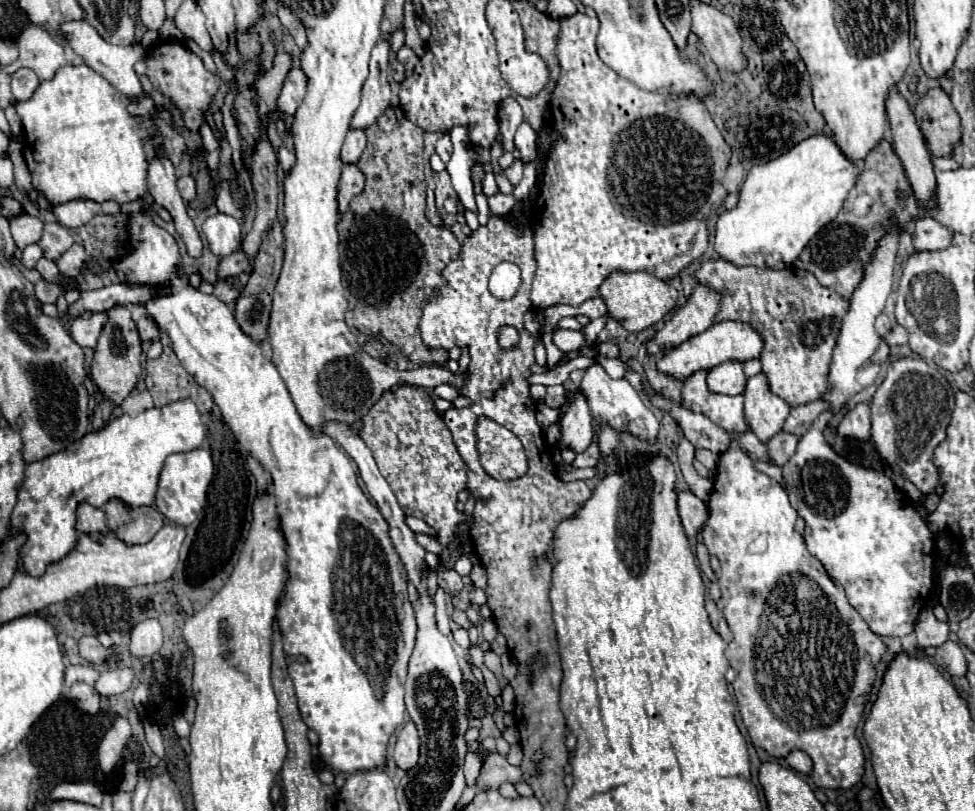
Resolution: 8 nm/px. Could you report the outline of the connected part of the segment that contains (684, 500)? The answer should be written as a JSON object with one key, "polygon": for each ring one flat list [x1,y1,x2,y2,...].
{"polygon":[[677,490,677,496,679,496,679,516,685,534,693,538,707,522,707,504,701,498,697,498,693,492]]}

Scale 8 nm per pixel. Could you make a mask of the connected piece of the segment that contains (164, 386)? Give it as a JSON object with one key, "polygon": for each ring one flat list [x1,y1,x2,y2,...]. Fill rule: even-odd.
{"polygon":[[165,348,159,358,147,360,145,370,145,386,153,396,157,408,175,400,191,398,195,400,199,414,207,414,213,410,211,394,185,372,171,348]]}

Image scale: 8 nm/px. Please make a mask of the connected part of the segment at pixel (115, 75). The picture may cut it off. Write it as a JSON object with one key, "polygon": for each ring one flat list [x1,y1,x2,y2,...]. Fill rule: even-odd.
{"polygon":[[79,20,79,22,65,22,63,24,63,32,67,32,67,44,69,48,87,64,91,66,95,72,99,72,111,86,117,88,119,94,123,94,129,102,127,102,127,110,131,112,131,116,141,116,141,118,153,118,155,116,155,104,151,100,149,94,145,94,135,70,133,70,133,64,137,60,143,60,145,58,145,50,141,44,129,44,129,46,115,46,115,44,109,44,105,42,97,32,95,28,91,28,85,20]]}

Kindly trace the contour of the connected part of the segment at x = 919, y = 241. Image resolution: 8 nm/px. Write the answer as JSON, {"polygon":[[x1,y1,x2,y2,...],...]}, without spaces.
{"polygon":[[917,218,913,224,913,248,921,250,943,250,951,244,953,232,939,224,935,218]]}

